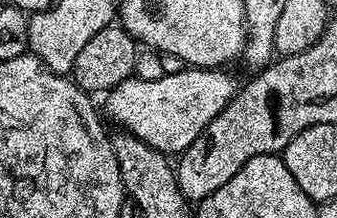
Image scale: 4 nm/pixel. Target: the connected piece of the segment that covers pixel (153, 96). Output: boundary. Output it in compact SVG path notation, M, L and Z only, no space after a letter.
M185 67L180 72L164 73L161 79L141 79L133 75L107 90L107 113L119 124L116 126L120 130L132 133L137 139L149 143L149 147L168 155L181 154L238 93L239 83L227 72L225 69Z

